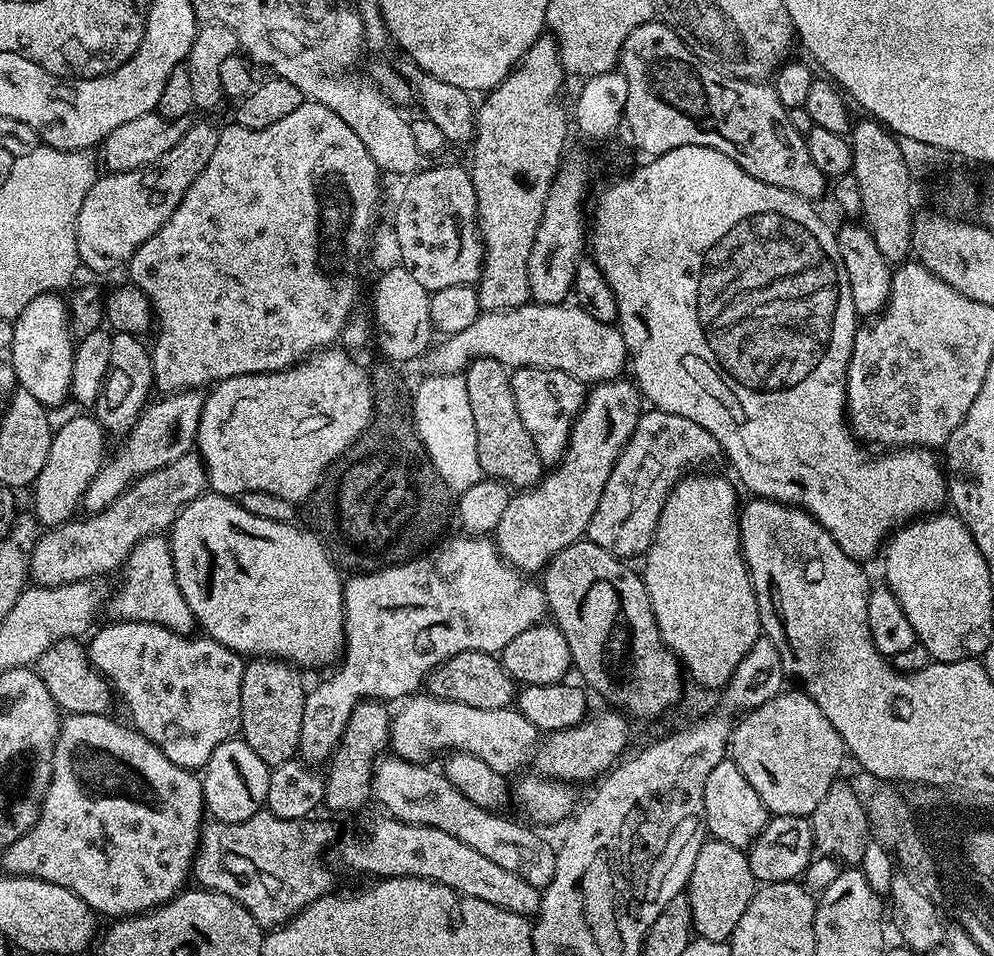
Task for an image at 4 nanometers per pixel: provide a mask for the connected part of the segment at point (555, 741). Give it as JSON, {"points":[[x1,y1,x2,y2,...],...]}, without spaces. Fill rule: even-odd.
{"points":[[607,711,598,713,596,717,593,715,587,722,573,728,547,733,539,741,530,761,531,767,536,767,533,768,535,775,544,776,547,780,565,780,567,784,583,786,587,780,595,781,615,768,625,755,630,720,619,711]]}

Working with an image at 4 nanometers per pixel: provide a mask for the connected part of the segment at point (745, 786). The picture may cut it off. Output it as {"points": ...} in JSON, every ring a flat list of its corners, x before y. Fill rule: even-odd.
{"points":[[725,758,710,770,710,778,706,778,704,791,704,819,706,828,715,839,730,842,730,846,747,849,755,840,756,835,764,831,770,813,768,807,758,798,754,786,746,782,742,770,731,758]]}

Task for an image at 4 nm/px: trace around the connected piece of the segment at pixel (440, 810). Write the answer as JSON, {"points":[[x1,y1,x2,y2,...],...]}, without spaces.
{"points":[[395,754,377,759,376,766,372,769,375,803,380,803,384,807,381,809,387,815,407,824,421,824,446,830,446,834,454,834,458,842,466,842,466,846,478,850,478,854,486,854,486,858,502,866,502,870,518,874,518,878,530,882,530,886,541,890,547,888,554,878,557,849,551,848,536,833,539,831,533,830,527,823,515,824,514,821,500,816,504,814,474,806,474,802,470,802,466,794,462,794,450,783,443,771,436,769,435,772,428,767,432,766,424,762,402,760]]}

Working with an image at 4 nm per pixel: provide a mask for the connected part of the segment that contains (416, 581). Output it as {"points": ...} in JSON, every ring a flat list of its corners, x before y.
{"points":[[459,534,452,536,447,540,441,539,440,551,435,555,428,556,428,559,420,560,416,564,407,563,407,567,399,568,390,566,388,568,378,568,375,571,364,570,359,574,352,574,344,580,344,647,342,649,342,661,344,665,333,674,329,680,321,682,317,688,309,687,304,697,302,706,302,738,300,739,299,759,304,763,313,766,320,766,331,757,336,750,336,745,340,742,340,735,346,730,346,722,350,722,350,714,356,709,361,700,379,700,381,702,403,701,411,697,417,691,416,688,425,683,429,672,445,664,451,656,456,656,460,652,491,652,500,654,508,642,513,641,518,634,524,630,534,627,541,623,546,616,546,601,544,599,544,590,535,579,529,578,525,573,513,568,503,556,500,555,495,543,488,536,470,536]]}

